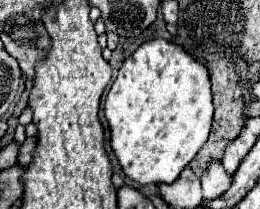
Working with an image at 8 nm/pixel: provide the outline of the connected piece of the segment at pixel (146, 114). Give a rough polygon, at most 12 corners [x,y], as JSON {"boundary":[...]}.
{"boundary":[[167,39],[103,113],[123,173],[173,183],[209,137],[207,67]]}

